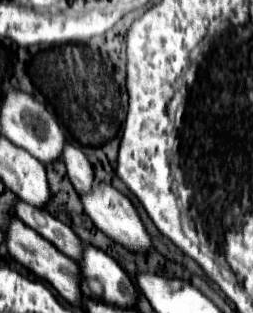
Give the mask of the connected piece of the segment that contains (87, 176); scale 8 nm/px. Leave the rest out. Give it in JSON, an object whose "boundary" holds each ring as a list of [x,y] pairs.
{"boundary":[[[67,143],[65,151],[63,151],[63,161],[67,165],[67,175],[69,175],[75,191],[79,195],[83,195],[83,191],[91,191],[91,183],[95,181],[95,173],[93,173],[91,163],[83,155],[83,151],[79,147]]]}

